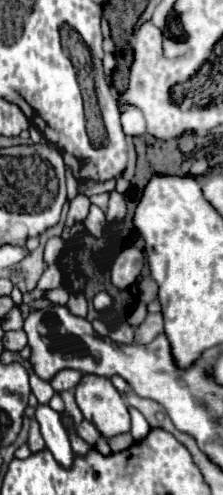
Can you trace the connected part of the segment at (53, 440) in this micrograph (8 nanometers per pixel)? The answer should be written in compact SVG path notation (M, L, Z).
M40 404L36 408L36 420L40 422L40 430L42 436L46 440L46 448L52 452L54 460L62 466L62 468L72 468L74 464L74 452L68 440L68 432L62 426L60 414L54 412L48 404Z

